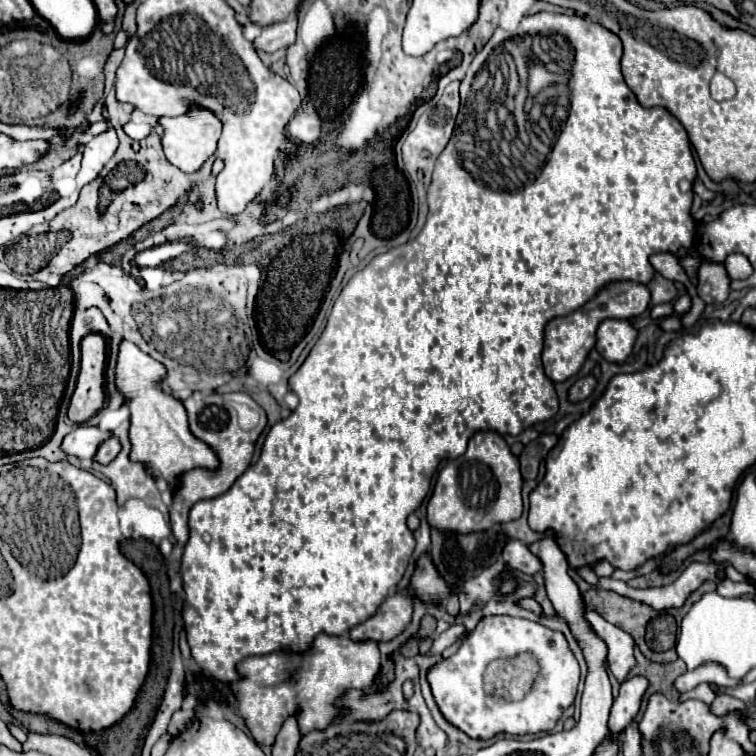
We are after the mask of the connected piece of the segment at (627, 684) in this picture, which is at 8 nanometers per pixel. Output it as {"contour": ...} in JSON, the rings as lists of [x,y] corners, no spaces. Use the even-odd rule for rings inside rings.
{"contour":[[[641,675],[629,677],[627,681],[621,683],[621,691],[617,695],[617,699],[613,701],[611,707],[611,717],[609,717],[609,729],[611,733],[623,731],[637,715],[639,707],[641,707],[641,699],[643,693],[647,689],[647,679]]]}

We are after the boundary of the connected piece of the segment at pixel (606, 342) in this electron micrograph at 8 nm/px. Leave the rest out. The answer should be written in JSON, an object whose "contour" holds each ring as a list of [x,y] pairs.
{"contour":[[[607,319],[597,327],[595,349],[613,363],[621,363],[633,349],[637,329],[625,319]]]}

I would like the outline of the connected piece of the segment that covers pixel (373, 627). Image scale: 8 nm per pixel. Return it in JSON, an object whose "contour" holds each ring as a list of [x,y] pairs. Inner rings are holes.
{"contour":[[[393,593],[389,595],[375,615],[371,615],[367,621],[359,623],[349,631],[351,639],[373,639],[373,641],[387,641],[395,637],[411,619],[411,595]]]}

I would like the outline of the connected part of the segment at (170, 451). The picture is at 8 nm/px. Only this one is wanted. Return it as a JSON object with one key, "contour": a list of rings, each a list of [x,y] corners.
{"contour":[[[121,339],[119,353],[115,361],[115,387],[123,395],[125,405],[131,413],[129,425],[129,441],[131,441],[131,461],[139,461],[147,465],[149,473],[155,481],[163,479],[171,491],[177,491],[179,477],[191,469],[209,469],[215,471],[219,467],[217,453],[203,441],[199,441],[187,421],[187,411],[183,403],[169,391],[163,389],[163,379],[167,369],[161,361],[143,353],[137,345],[127,339]]]}

